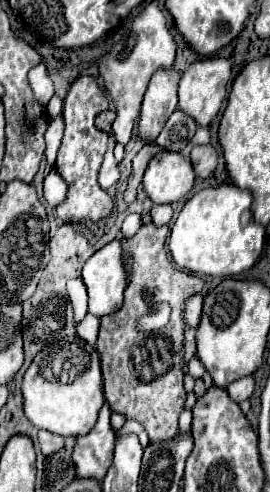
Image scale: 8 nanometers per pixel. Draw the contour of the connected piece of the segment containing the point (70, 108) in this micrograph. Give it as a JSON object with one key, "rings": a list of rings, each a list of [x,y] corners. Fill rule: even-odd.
{"rings":[[[80,77],[72,83],[66,99],[64,99],[64,137],[62,145],[58,149],[56,157],[56,171],[68,185],[68,195],[66,199],[56,207],[56,215],[60,219],[72,219],[74,223],[82,221],[100,221],[106,219],[114,211],[114,201],[112,197],[102,191],[98,185],[98,169],[104,161],[104,155],[108,151],[108,133],[96,129],[94,119],[98,113],[108,109],[108,97],[104,91],[98,87],[94,77]]]}

